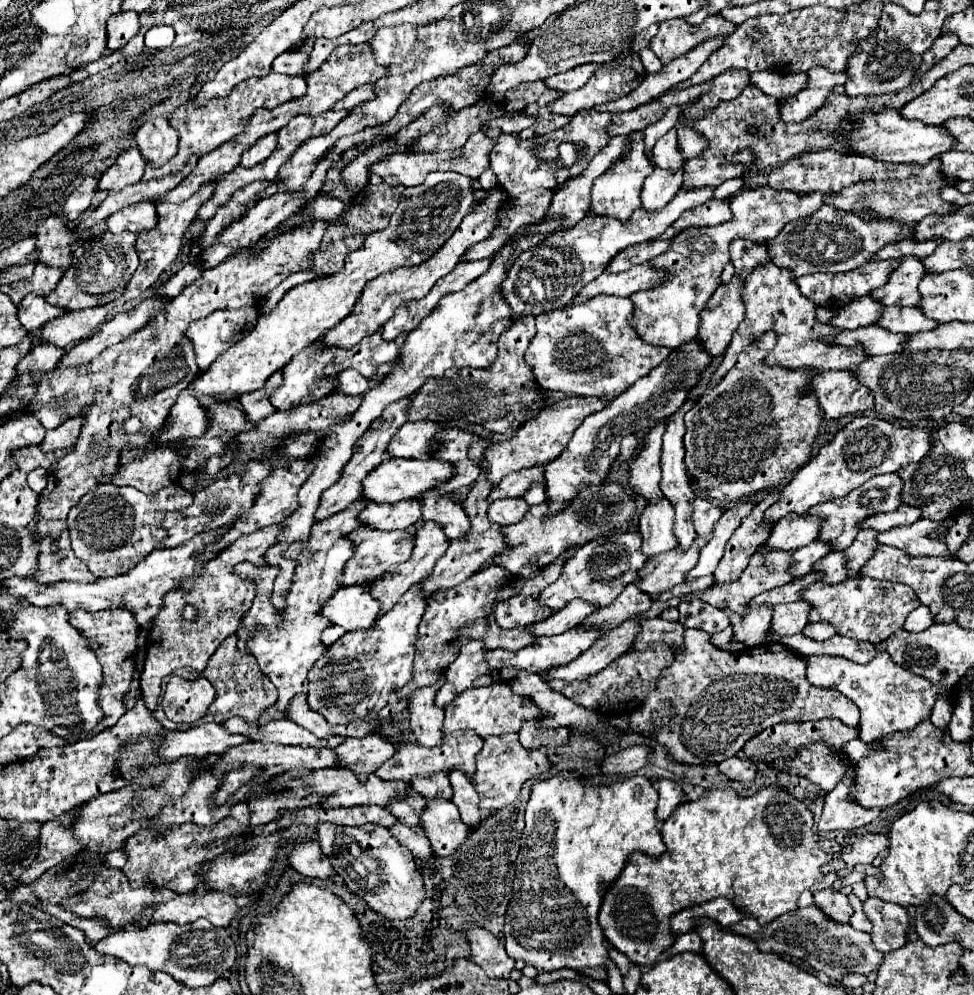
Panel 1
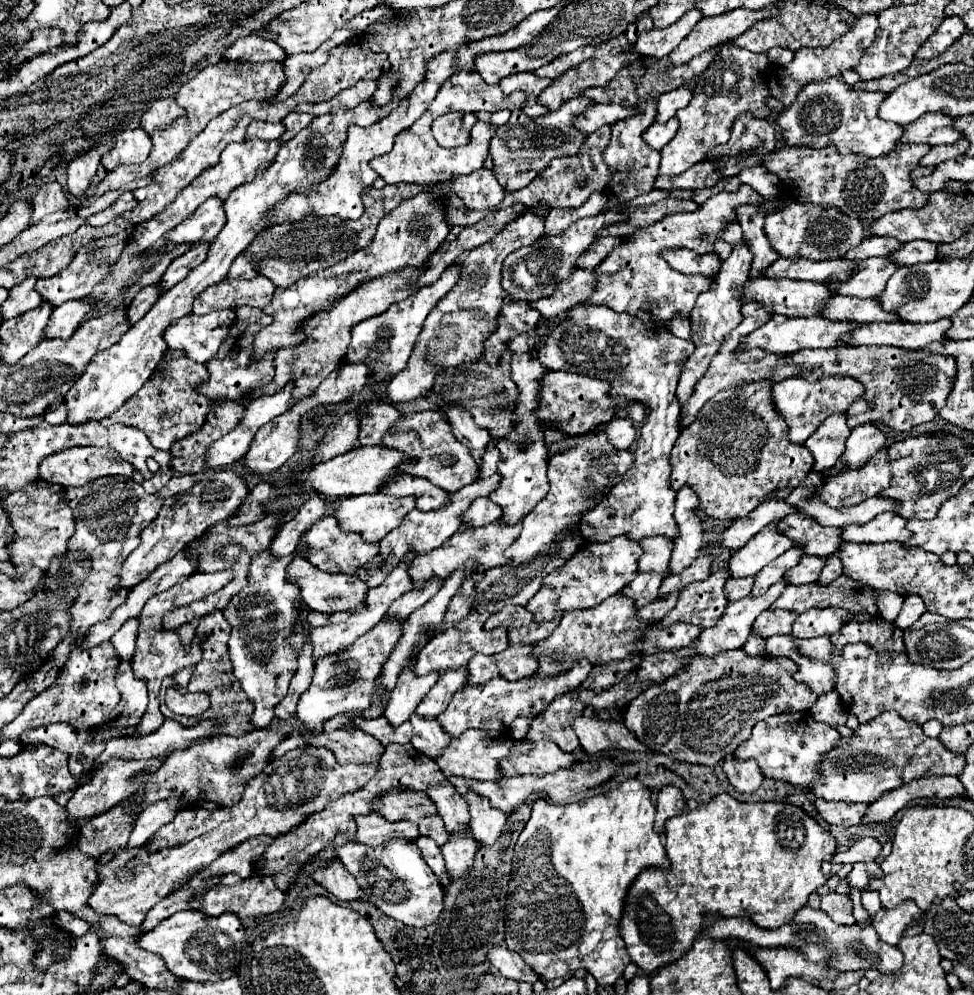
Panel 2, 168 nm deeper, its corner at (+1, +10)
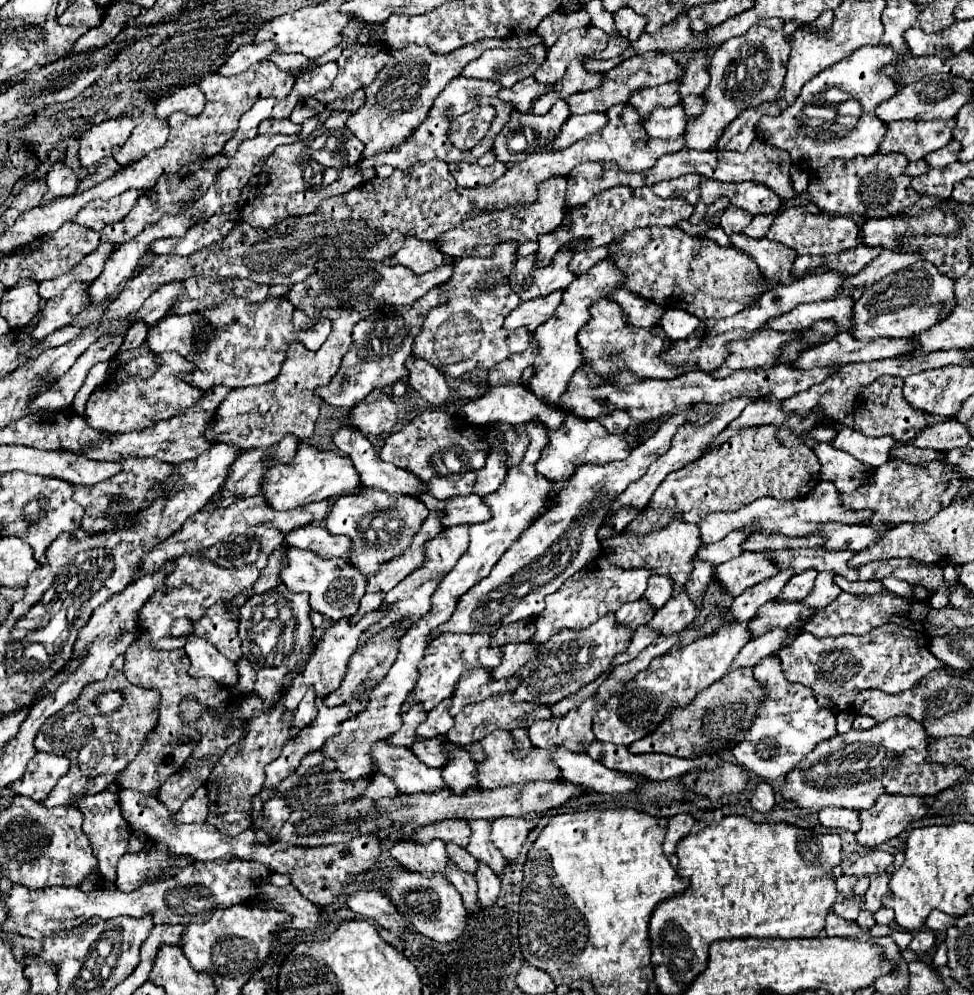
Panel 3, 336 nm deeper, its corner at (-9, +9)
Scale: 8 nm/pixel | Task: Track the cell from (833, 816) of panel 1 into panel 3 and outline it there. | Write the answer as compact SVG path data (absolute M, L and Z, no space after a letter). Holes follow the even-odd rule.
M828 807L824 811L820 811L818 815L818 823L822 827L828 827L828 829L846 829L846 831L852 831L856 833L860 827L858 823L858 811L844 811L844 809L836 809L836 807Z

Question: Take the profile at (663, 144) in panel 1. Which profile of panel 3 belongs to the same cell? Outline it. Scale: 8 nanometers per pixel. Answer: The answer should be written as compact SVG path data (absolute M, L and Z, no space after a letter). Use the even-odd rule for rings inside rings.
M654 107L654 111L644 121L644 129L652 139L676 139L686 129L684 107Z

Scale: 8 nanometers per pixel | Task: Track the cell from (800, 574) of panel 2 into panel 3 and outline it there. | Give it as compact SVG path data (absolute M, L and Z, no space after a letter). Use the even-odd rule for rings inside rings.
M806 571L804 575L794 575L786 587L782 589L782 593L776 597L778 603L794 603L794 601L802 601L814 587L814 579L816 579L816 571Z

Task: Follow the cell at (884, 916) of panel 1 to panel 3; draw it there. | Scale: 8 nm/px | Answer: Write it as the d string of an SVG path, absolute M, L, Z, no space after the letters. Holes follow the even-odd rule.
M932 911L928 921L926 921L926 929L930 931L938 931L938 933L944 933L950 925L956 925L956 919L950 917L950 915L944 915L940 911Z

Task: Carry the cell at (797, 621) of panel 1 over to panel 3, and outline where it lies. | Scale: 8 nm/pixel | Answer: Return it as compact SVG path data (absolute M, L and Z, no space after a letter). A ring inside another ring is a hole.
M776 629L776 631L768 631L764 633L760 639L752 639L750 643L746 643L742 647L742 651L736 655L736 659L732 661L728 671L736 671L742 667L754 667L758 665L762 659L770 657L788 637L786 629Z

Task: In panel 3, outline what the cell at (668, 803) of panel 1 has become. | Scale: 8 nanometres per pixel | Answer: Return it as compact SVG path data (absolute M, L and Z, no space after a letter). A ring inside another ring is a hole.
M676 815L668 821L666 827L666 839L664 839L664 855L670 859L676 853L676 845L680 839L684 839L692 829L694 829L694 819L692 815Z

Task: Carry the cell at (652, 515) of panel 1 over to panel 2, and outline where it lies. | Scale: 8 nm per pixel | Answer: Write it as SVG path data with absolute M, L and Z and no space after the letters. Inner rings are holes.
M652 536L652 538L640 538L638 544L642 546L644 554L638 560L640 572L666 572L670 564L670 552L672 552L672 540L666 536Z

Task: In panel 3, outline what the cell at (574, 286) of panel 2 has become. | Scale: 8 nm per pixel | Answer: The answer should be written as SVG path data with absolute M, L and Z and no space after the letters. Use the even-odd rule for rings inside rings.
M554 291L548 297L532 299L526 303L520 303L504 321L504 329L516 331L518 327L526 327L528 333L534 333L538 325L548 321L552 317L552 311L560 305L562 291Z

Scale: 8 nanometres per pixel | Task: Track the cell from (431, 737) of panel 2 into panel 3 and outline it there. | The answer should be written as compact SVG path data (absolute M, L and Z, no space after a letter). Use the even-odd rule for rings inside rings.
M456 751L456 759L452 759L452 763L448 763L448 767L444 767L442 777L446 779L446 783L450 785L450 789L456 795L462 795L468 789L478 789L478 779L476 779L478 767L472 763L472 759L468 759L468 755L460 755L460 751Z

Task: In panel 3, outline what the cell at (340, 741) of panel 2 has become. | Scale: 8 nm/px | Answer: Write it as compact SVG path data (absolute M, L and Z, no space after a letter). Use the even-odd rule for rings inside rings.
M386 741L374 743L372 751L376 769L394 779L402 793L436 793L448 789L440 771L420 763L412 751L404 747L392 747Z

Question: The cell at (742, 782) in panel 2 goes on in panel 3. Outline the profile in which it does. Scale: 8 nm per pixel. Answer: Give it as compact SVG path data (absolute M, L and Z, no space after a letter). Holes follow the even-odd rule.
M758 783L758 787L752 791L752 799L750 799L752 807L760 813L768 813L774 809L776 801L774 801L774 791L770 785L766 783Z

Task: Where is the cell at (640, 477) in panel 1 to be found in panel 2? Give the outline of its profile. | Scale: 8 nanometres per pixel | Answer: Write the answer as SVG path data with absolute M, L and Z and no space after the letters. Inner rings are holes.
M576 304L566 314L568 316L540 340L536 350L538 360L550 370L608 380L610 396L616 402L636 400L648 408L642 434L636 440L632 468L594 510L582 516L580 534L586 542L606 542L620 534L634 540L658 534L674 538L678 526L674 526L672 516L676 492L670 486L670 456L680 434L676 384L684 358L694 352L694 344L676 338L670 330L662 330L662 326L644 324L640 318L614 312L604 304Z

